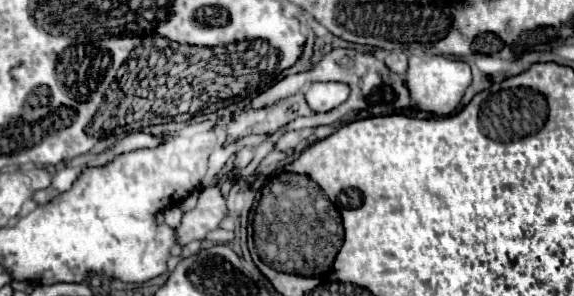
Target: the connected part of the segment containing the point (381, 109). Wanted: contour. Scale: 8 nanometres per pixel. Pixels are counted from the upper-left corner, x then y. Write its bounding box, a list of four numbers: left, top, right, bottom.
[249,50,411,124]

